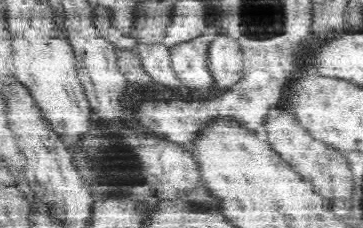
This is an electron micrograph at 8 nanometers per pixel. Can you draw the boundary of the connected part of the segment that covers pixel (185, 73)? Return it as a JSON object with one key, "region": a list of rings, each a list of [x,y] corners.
{"region":[[[212,22],[211,25],[195,40],[185,42],[185,44],[176,46],[171,49],[171,62],[173,69],[183,82],[183,86],[188,96],[193,97],[209,97],[216,93],[217,79],[213,71],[210,69],[209,54],[211,49],[211,42],[219,35],[219,27]]]}

